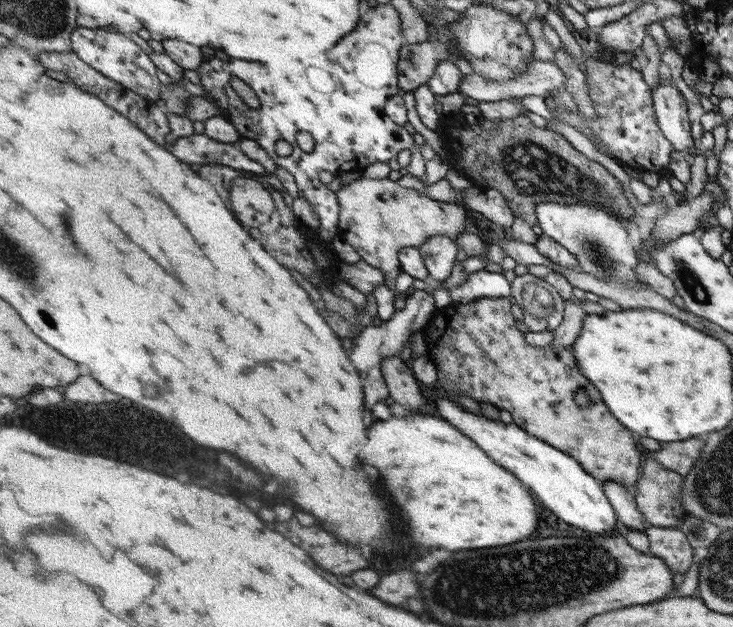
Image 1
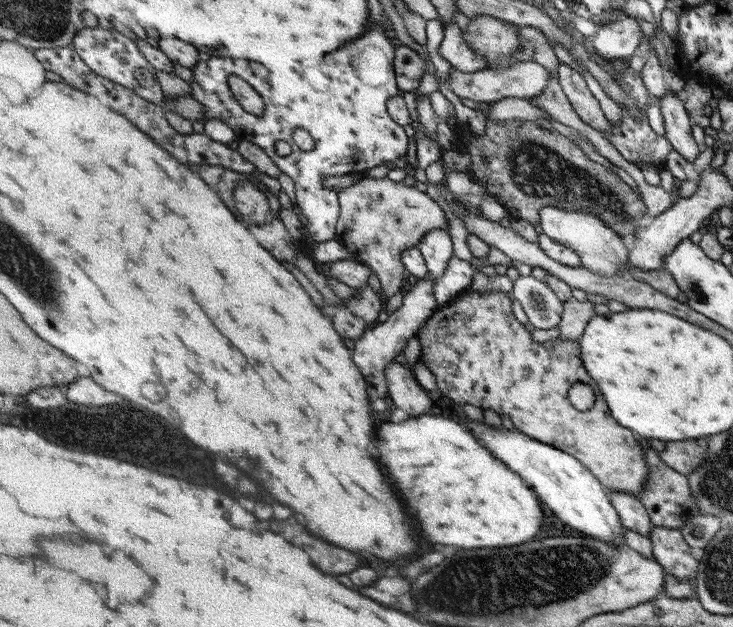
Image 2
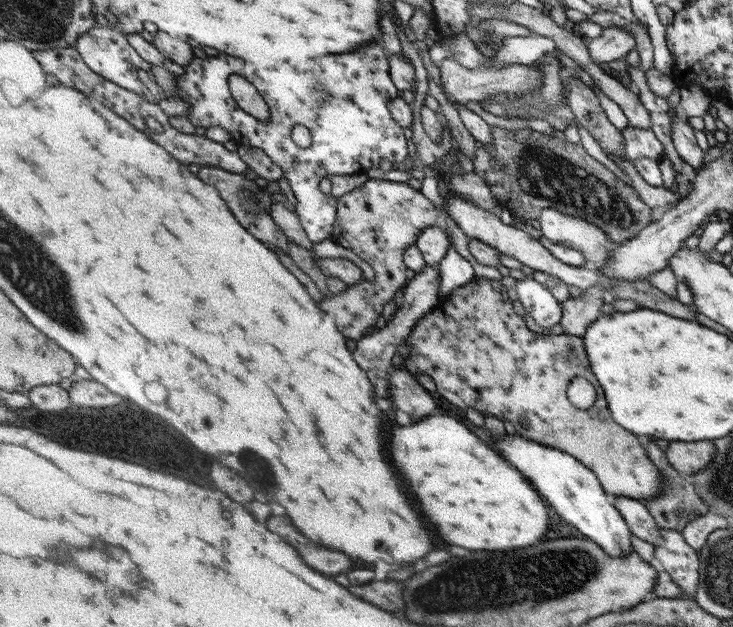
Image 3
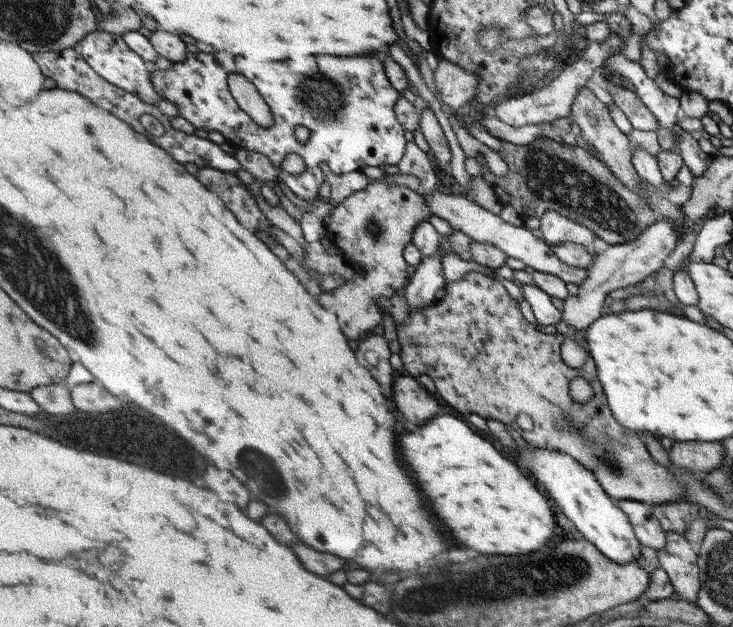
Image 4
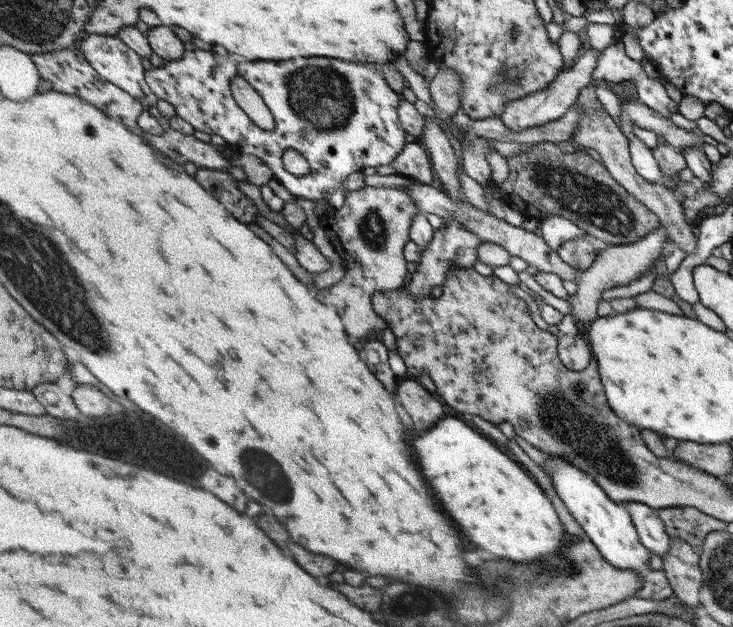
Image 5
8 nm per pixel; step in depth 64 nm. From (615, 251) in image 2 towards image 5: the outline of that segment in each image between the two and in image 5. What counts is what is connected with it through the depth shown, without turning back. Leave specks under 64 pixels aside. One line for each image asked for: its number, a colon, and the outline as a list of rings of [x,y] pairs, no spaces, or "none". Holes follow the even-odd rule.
3: [[[555,208],[543,210],[539,216],[539,230],[551,242],[559,246],[573,246],[587,258],[589,268],[597,268],[605,262],[605,242],[609,244],[603,230],[587,220],[567,216]]]
4: [[[545,212],[541,216],[539,232],[543,236],[541,240],[551,248],[559,244],[581,244],[589,250],[589,254],[593,254],[593,240],[597,236],[589,228],[561,216],[559,212]]]
5: [[[563,216],[543,218],[539,232],[541,232],[541,240],[545,242],[545,246],[551,248],[553,252],[559,252],[561,246],[569,244],[569,240],[577,240],[577,236],[583,234],[583,230],[577,224],[573,224],[571,220]]]

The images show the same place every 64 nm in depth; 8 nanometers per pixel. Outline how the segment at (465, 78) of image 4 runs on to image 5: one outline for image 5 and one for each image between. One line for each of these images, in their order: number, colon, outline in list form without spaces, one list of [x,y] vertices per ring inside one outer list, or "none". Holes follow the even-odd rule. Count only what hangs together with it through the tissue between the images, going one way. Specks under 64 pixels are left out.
5: [[[437,72],[435,80],[429,84],[431,88],[431,96],[433,96],[433,106],[443,114],[443,116],[453,116],[459,108],[461,108],[461,90],[463,90],[463,82],[461,78],[453,72]]]

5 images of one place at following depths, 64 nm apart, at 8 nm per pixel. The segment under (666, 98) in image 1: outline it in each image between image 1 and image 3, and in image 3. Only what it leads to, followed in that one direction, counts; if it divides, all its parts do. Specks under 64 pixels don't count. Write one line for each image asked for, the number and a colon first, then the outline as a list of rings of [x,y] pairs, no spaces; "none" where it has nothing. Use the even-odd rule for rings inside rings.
2: [[[667,92],[661,98],[661,116],[663,116],[663,128],[665,138],[675,154],[679,154],[687,162],[695,162],[703,148],[699,148],[693,140],[693,126],[689,124],[689,116],[683,110],[683,100]]]
3: [[[677,112],[677,118],[673,118],[673,126],[671,126],[671,140],[673,140],[673,148],[679,156],[679,160],[683,160],[685,164],[689,164],[691,170],[699,172],[703,166],[703,158],[705,152],[699,150],[697,140],[693,130],[687,126],[685,118],[681,112]]]

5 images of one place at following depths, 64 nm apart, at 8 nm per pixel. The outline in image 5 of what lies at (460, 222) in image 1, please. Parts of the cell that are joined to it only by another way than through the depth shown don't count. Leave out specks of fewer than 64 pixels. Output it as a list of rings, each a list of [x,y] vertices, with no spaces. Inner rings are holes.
[[[363,186],[361,190],[347,192],[345,204],[333,216],[323,218],[323,228],[331,238],[333,246],[339,248],[339,254],[347,262],[347,274],[351,280],[359,280],[353,286],[345,286],[345,304],[343,310],[351,308],[351,302],[359,304],[359,312],[363,316],[361,322],[345,322],[351,336],[367,338],[383,334],[389,328],[387,320],[381,318],[373,308],[373,294],[381,290],[397,290],[405,284],[409,276],[409,260],[405,256],[405,248],[411,240],[413,220],[421,210],[415,200],[403,188],[373,188]]]

